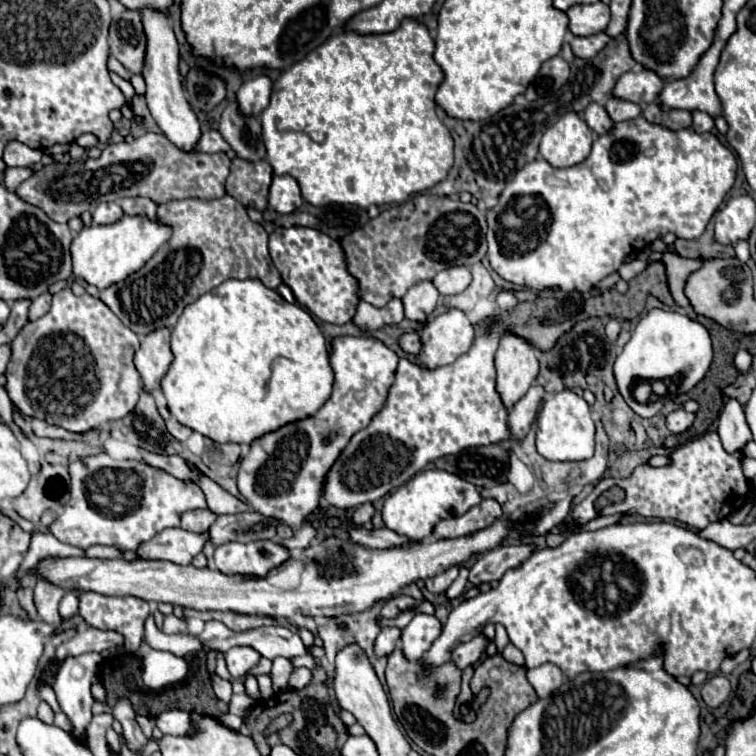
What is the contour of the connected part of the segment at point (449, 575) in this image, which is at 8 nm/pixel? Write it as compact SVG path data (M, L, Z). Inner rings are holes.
M450 567L450 571L444 571L442 575L436 575L432 579L426 579L426 589L430 593L444 593L452 581L458 577L458 567Z

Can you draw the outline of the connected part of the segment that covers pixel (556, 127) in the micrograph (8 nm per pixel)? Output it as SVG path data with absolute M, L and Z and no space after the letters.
M578 113L562 115L542 137L540 155L556 169L578 165L590 155L594 133Z

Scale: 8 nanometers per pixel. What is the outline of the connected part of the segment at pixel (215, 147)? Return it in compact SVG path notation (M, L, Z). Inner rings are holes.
M216 129L206 131L196 143L196 151L202 151L202 153L220 153L220 151L228 151L228 149L230 149L230 145L222 139L222 135Z

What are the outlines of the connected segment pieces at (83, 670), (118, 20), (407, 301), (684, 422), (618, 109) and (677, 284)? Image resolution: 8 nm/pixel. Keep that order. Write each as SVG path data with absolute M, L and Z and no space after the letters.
M84 653L84 655L76 655L76 657L68 657L54 681L54 691L58 697L58 703L62 707L62 711L68 715L70 723L72 723L72 733L78 741L82 741L86 737L86 727L92 721L92 705L94 705L94 697L90 695L90 685L99 680L99 669L103 662L100 653Z
M120 9L112 15L110 25L110 53L130 71L140 73L144 63L146 37L140 23L140 13Z
M422 281L410 287L410 291L402 297L404 303L404 315L410 321L426 321L430 313L438 305L438 291L432 285L432 281Z
M676 409L672 413L666 415L666 427L672 431L672 433L682 433L686 431L694 421L694 413L688 413L686 409Z
M608 95L608 101L606 101L606 111L610 115L610 119L614 123L622 123L622 121L632 121L636 119L642 111L636 103L630 103L630 101L622 101L622 99L614 99L612 95Z
M664 253L662 263L666 267L668 287L670 287L670 293L676 301L676 305L688 307L688 299L684 295L684 283L692 271L702 267L702 261L700 259L686 259L686 257L680 257L676 253Z

